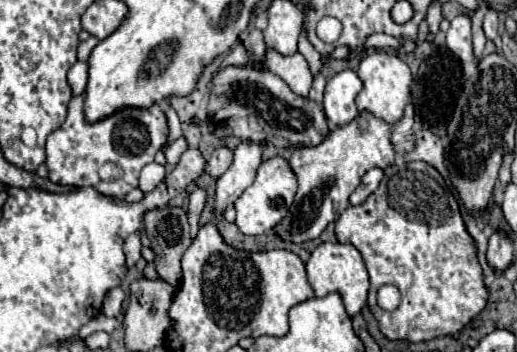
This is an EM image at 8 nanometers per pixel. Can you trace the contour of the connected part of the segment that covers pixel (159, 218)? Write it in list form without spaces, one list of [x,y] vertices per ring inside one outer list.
[[[180,207],[150,211],[144,217],[144,231],[154,243],[150,249],[156,255],[154,265],[158,277],[170,285],[176,285],[180,281],[180,259],[192,243],[186,211]]]

